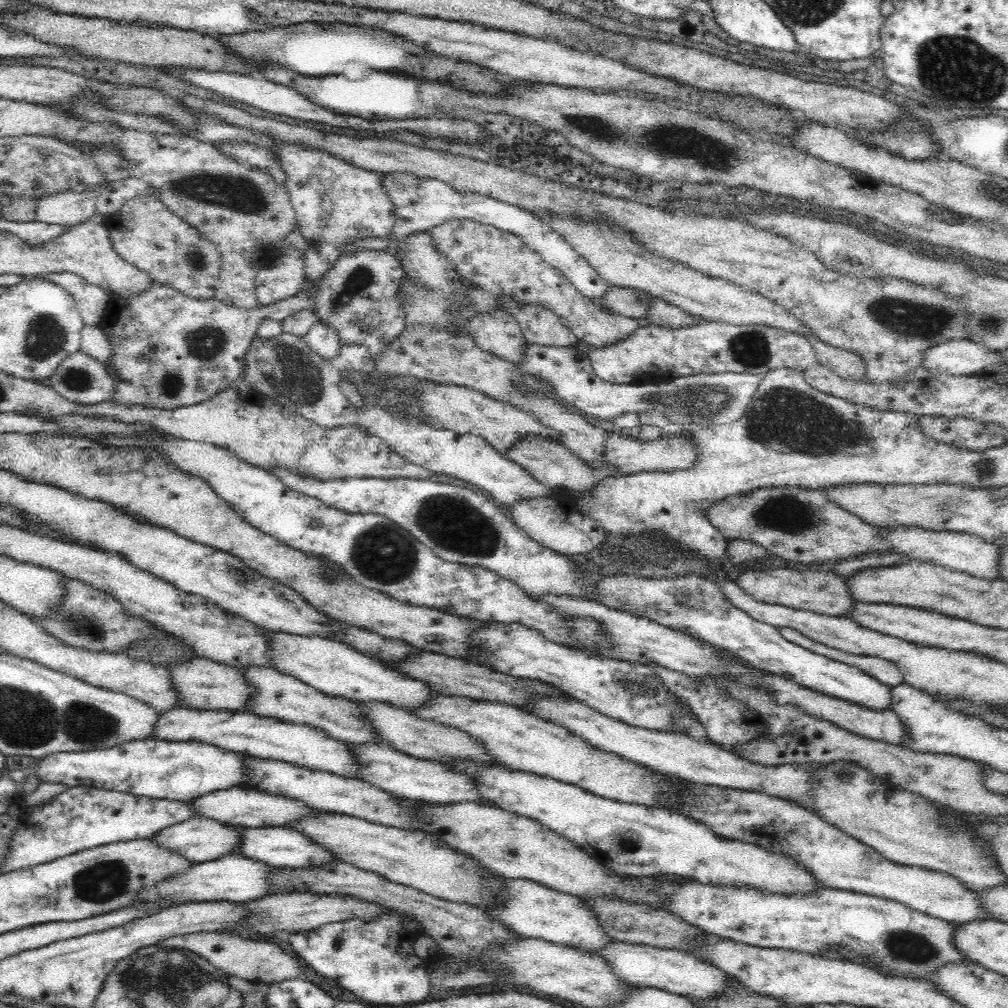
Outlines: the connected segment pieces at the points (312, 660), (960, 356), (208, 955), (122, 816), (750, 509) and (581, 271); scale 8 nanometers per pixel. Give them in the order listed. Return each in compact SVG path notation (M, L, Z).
M277 632L271 633L269 648L273 652L271 657L278 671L330 696L343 696L362 703L384 702L398 710L412 713L428 706L428 703L438 696L424 681L406 676L399 670L382 664L380 660L330 639Z
M952 338L924 350L922 362L928 371L952 376L974 376L989 368L994 372L1000 364L1000 355L970 339Z
M198 932L186 936L176 936L160 942L163 949L187 949L192 953L198 954L206 961L211 962L222 972L228 975L250 981L252 983L280 984L286 980L296 980L302 976L300 964L296 956L287 954L280 946L270 942L258 940L246 940L244 936L237 935L236 932Z
M70 787L61 795L55 796L44 804L42 809L36 809L29 816L29 826L20 827L11 838L9 855L1 866L1 872L12 872L34 864L44 864L50 860L56 860L62 856L68 856L74 852L80 852L84 848L94 848L103 844L112 844L124 840L148 839L155 837L165 828L180 824L190 819L201 816L195 810L193 801L180 801L168 799L153 799L145 796L116 792L90 787Z
M803 487L757 488L741 495L728 496L709 505L704 515L727 540L742 539L752 542L766 549L770 555L776 554L786 560L804 564L829 561L836 563L848 556L895 551L878 537L878 527L873 527L836 504L830 503L820 491L809 491Z
M396 170L394 172L374 173L378 173L382 191L392 201L392 209L394 209L392 215L396 215L396 220L392 224L392 230L390 230L390 236L384 236L384 238L364 236L361 240L345 243L338 250L339 257L342 255L349 257L362 251L388 251L396 240L402 240L402 237L411 235L412 232L429 231L431 228L449 220L469 220L490 225L520 237L524 244L536 251L548 264L561 270L562 275L570 281L570 284L578 292L598 303L604 310L608 310L601 304L601 300L604 295L607 295L609 284L556 231L540 222L540 219L532 215L530 211L525 211L523 208L512 204L506 204L504 201L496 200L487 194L458 192L452 185L428 176L420 178L414 176L411 172L398 172Z

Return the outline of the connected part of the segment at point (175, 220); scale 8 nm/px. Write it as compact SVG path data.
M150 195L137 196L131 202L123 204L118 212L106 215L104 225L109 230L113 250L118 256L141 271L147 272L154 282L177 290L192 299L214 298L216 289L220 286L220 253L188 222L172 214L161 200L156 200Z

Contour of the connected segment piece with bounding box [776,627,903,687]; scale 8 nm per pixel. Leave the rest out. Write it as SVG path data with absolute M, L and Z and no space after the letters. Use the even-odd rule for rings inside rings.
M776 628L778 633L782 635L782 638L809 650L815 652L817 655L825 656L830 660L835 660L850 666L857 666L862 672L868 674L873 679L879 680L880 683L895 687L903 683L903 676L900 669L892 662L871 656L858 656L848 654L824 646L824 644L816 643L816 641L810 640L807 636L801 635L800 632L792 628Z

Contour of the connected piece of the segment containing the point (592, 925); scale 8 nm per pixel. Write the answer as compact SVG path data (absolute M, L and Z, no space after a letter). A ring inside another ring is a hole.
M516 879L505 882L504 908L487 910L490 917L504 923L508 929L527 939L537 939L575 950L598 953L610 948L616 941L604 933L596 913L588 909L584 899L552 890L533 880Z

